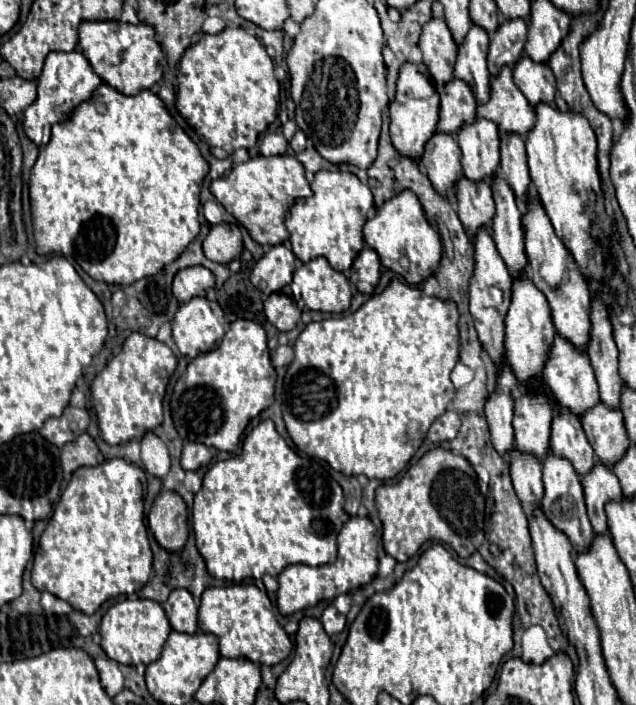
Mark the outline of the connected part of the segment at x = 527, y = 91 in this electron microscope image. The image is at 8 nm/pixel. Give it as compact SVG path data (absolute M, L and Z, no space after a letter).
M526 54L514 64L514 84L520 88L528 102L536 106L536 100L552 100L556 104L556 82L546 62L534 62Z

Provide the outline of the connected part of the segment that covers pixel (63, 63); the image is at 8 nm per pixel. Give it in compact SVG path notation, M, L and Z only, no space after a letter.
M50 52L44 62L44 70L38 78L38 96L36 100L24 110L24 132L26 136L38 146L44 148L50 140L50 130L54 124L64 122L76 104L88 100L92 92L102 84L100 76L92 70L90 62L84 58L82 52Z

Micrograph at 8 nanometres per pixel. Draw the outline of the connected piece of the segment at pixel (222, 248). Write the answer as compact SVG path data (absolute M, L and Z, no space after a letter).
M216 224L204 240L204 254L208 260L228 264L242 254L242 232L238 224Z

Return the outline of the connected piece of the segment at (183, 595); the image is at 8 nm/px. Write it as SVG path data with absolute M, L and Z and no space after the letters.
M172 590L172 594L164 602L164 610L168 612L168 620L176 632L194 634L198 630L198 606L188 590Z

